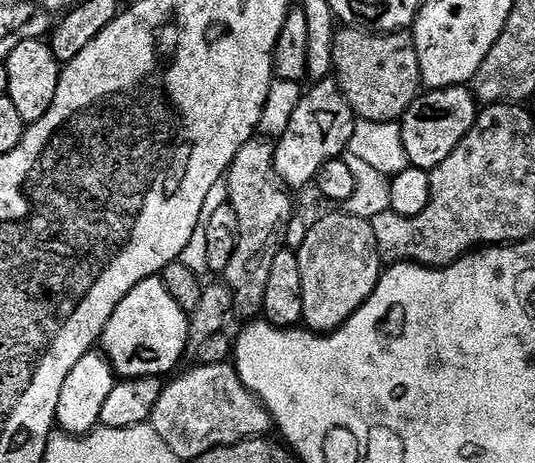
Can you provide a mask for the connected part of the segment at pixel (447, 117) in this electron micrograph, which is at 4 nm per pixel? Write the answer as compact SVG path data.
M467 85L448 86L444 90L428 90L421 93L410 104L410 108L400 119L402 144L405 146L409 163L431 172L470 132L476 123L478 99Z

